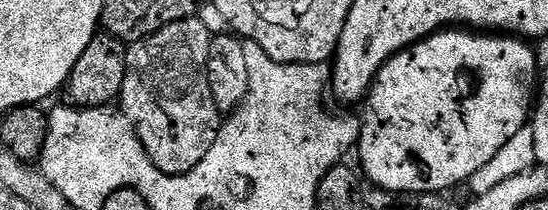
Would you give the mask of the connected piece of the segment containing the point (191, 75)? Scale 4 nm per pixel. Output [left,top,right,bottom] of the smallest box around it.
[119,17,223,175]

